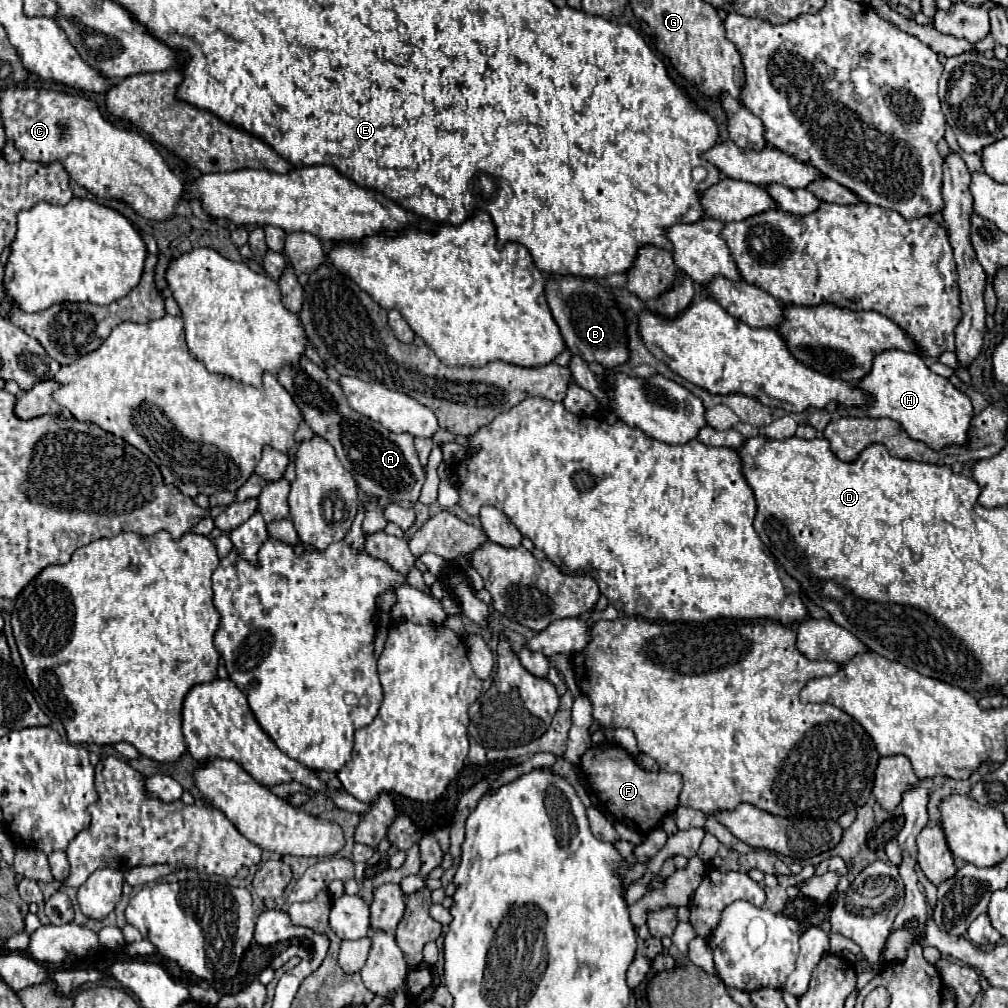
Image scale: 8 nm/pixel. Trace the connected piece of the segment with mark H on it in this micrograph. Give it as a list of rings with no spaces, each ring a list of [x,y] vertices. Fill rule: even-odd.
[[[885,349],[875,355],[871,371],[857,381],[857,387],[873,397],[873,405],[861,407],[867,417],[891,417],[901,423],[911,439],[919,439],[931,449],[939,451],[945,445],[965,445],[973,407],[967,395],[957,391],[949,379],[935,375],[919,353],[905,353],[899,349]]]

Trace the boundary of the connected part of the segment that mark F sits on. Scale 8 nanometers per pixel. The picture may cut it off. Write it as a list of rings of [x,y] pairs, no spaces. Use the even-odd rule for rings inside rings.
[[[607,741],[599,747],[591,747],[581,759],[581,771],[585,773],[589,787],[603,801],[609,813],[619,823],[627,825],[629,829],[641,835],[649,835],[657,825],[663,823],[663,817],[669,811],[675,811],[679,805],[677,797],[683,787],[681,775],[665,771],[645,771],[623,747],[619,747],[613,741]]]

